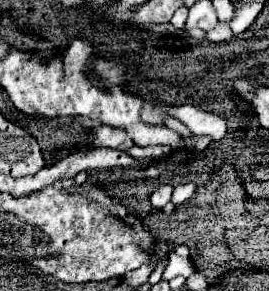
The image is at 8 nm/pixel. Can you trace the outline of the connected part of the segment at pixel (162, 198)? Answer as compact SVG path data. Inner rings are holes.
M163 185L163 187L155 189L153 195L151 195L151 205L153 205L155 209L165 207L165 205L171 201L171 193L173 193L173 187L171 187L171 185Z

